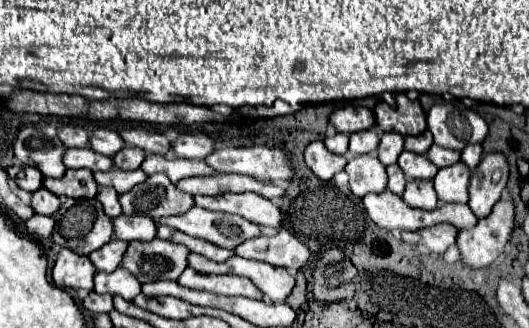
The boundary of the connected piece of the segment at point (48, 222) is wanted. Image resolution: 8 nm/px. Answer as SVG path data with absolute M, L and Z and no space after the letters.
M33 215L31 219L25 221L25 227L27 227L27 231L31 235L51 239L51 233L55 229L55 219L53 217L47 217L47 215Z

